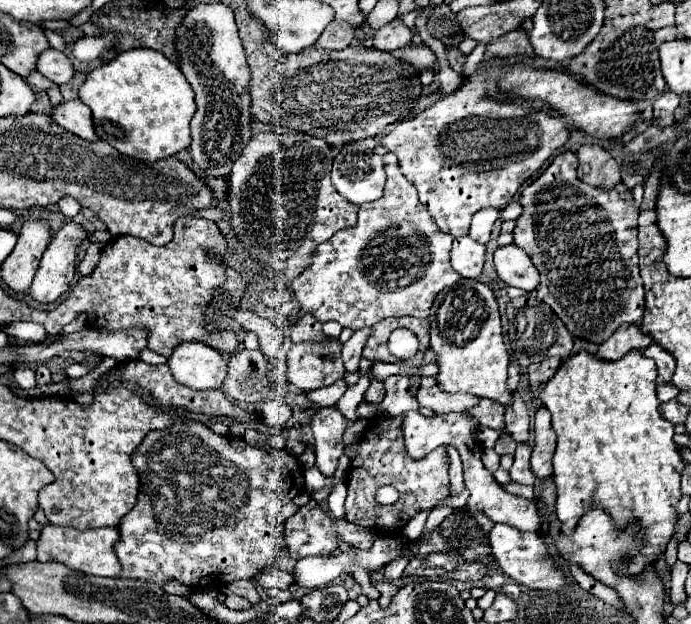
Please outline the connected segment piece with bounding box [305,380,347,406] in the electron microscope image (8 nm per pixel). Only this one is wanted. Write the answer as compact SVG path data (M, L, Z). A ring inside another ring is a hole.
M337 380L335 384L313 390L313 392L307 392L305 396L307 396L307 400L311 400L311 402L315 402L319 406L333 406L333 404L337 404L337 400L343 396L345 390L347 390L345 380Z

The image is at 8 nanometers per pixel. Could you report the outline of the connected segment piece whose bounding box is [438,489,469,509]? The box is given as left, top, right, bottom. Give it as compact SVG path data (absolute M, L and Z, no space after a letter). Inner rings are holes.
M465 489L460 495L458 496L448 496L447 498L441 500L438 505L441 504L448 504L456 509L463 509L467 504L467 500L469 498L469 492Z

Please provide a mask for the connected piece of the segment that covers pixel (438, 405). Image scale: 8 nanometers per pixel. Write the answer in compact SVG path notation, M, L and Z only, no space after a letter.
M423 378L419 384L417 400L421 406L431 408L435 414L451 414L451 412L465 412L479 404L477 396L469 394L448 394L437 388L433 378Z

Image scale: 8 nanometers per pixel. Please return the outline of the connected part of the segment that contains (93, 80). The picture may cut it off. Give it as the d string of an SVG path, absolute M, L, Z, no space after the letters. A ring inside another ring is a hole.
M153 48L117 52L113 60L87 74L87 80L79 88L79 98L93 112L97 136L121 154L157 162L191 144L189 122L195 114L195 94L179 66L163 52Z

